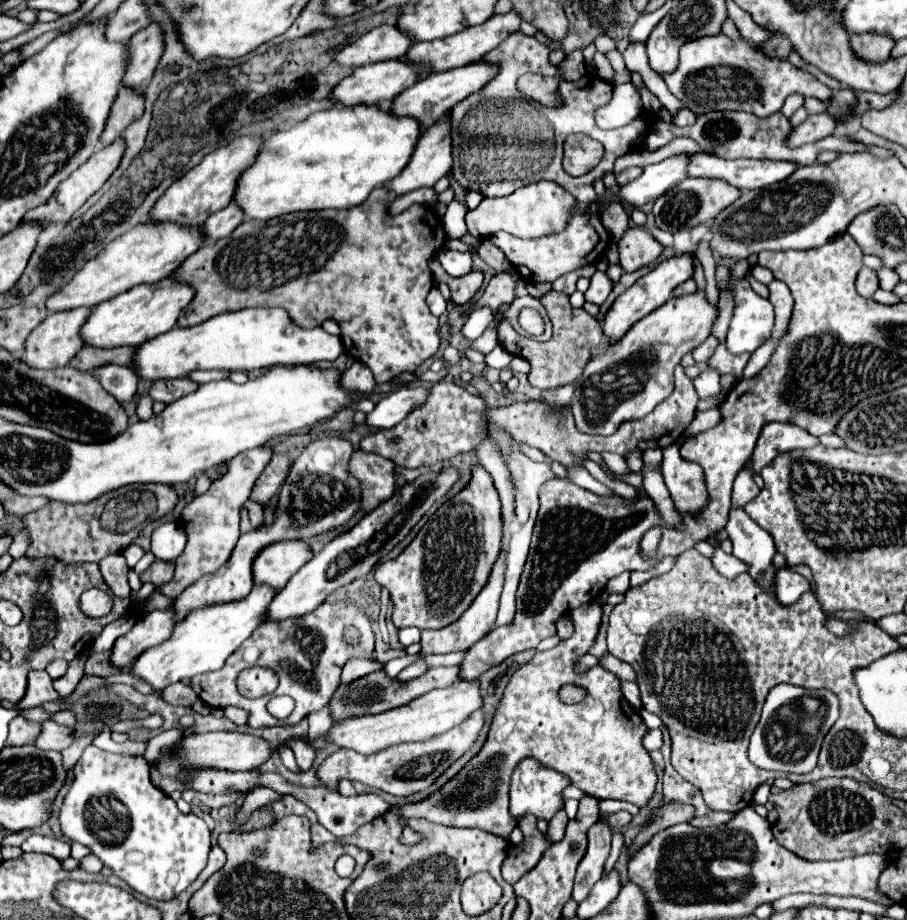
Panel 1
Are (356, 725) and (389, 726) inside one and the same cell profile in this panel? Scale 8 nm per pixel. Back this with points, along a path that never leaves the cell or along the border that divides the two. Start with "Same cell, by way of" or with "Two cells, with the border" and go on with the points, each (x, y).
Same cell, by way of (373, 722)

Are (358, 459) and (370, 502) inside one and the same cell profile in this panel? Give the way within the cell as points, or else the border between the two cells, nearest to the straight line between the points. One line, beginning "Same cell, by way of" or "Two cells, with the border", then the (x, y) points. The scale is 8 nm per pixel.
Same cell, by way of (369, 481)

